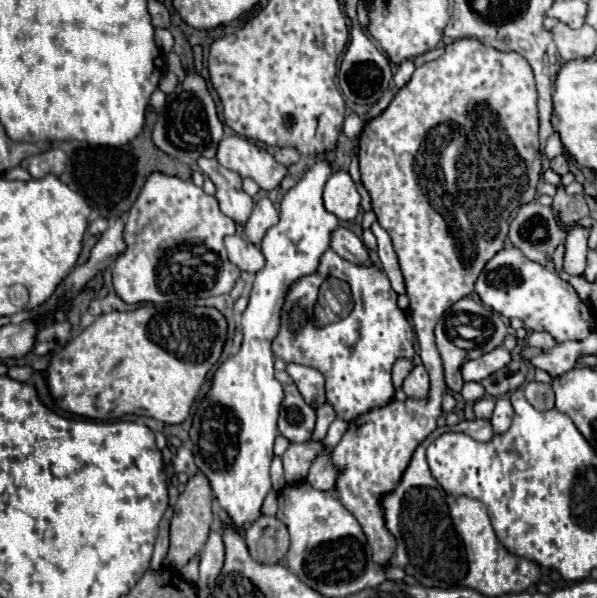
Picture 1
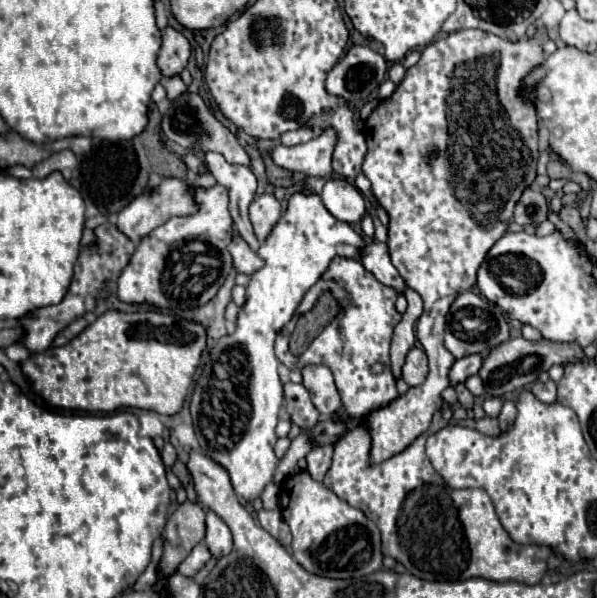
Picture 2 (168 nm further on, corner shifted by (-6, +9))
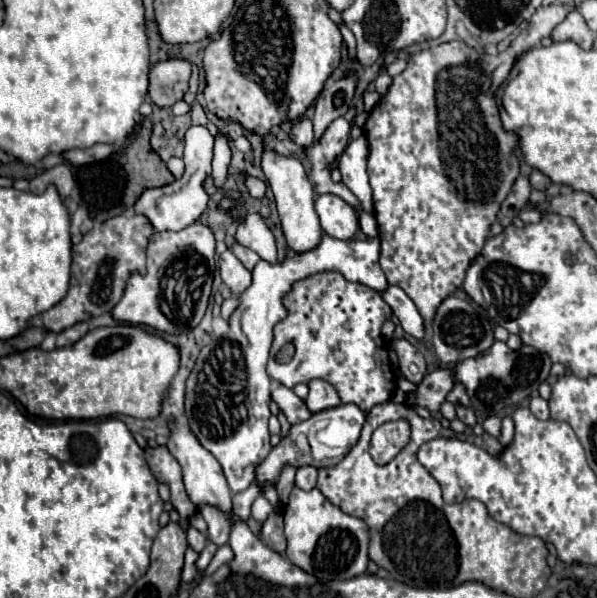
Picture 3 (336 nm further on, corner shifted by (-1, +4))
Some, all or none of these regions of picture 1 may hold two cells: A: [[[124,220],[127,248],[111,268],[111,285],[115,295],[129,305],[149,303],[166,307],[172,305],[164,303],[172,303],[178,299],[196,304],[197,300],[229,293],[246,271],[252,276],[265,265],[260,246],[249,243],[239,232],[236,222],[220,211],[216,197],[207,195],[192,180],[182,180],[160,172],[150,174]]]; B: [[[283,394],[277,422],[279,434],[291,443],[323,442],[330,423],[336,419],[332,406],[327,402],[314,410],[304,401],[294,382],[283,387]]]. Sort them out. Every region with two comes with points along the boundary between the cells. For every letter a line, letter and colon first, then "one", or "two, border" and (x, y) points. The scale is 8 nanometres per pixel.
A: two, border (239, 232), (229, 234), (223, 240), (223, 245), (227, 258), (242, 274)
B: two, border (316, 410), (315, 423), (309, 441)

